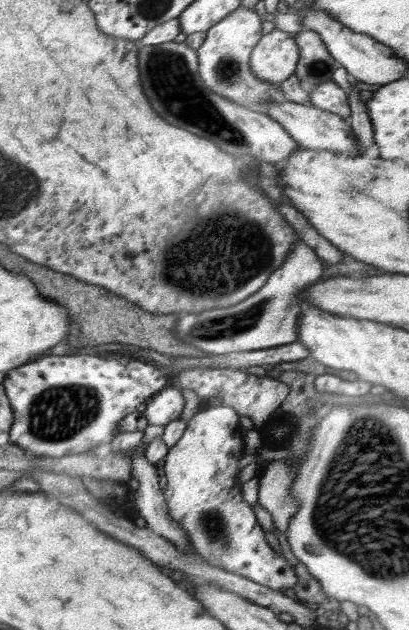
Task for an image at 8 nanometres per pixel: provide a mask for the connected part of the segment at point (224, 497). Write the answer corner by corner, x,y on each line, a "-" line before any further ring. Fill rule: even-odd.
215,405
199,411
187,421
181,438
169,448
163,468
167,477
164,498
168,514
179,523
193,546
197,556
211,566
233,573
271,590
294,588
297,573
291,562
277,554
266,542
252,507
243,499
242,484
238,481
239,461
245,455
243,434
247,423
238,412
227,405

